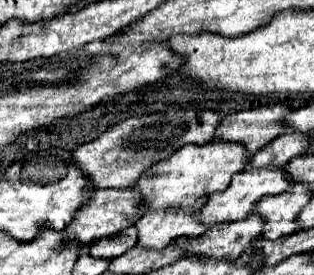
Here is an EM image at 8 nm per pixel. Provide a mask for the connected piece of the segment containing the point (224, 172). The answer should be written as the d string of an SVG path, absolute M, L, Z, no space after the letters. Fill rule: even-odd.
M211 141L207 145L185 145L173 153L167 161L151 167L137 181L135 189L143 195L149 209L181 207L187 213L197 213L207 203L207 197L215 191L225 191L235 173L249 165L249 153L241 143Z

